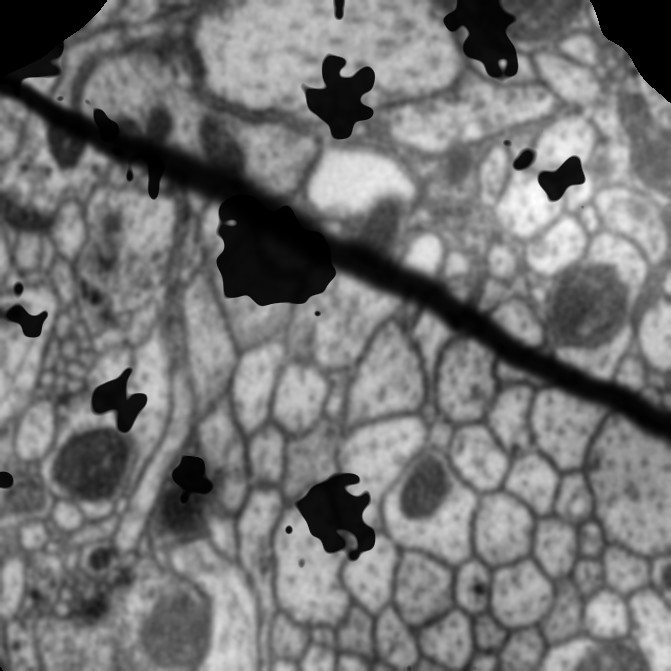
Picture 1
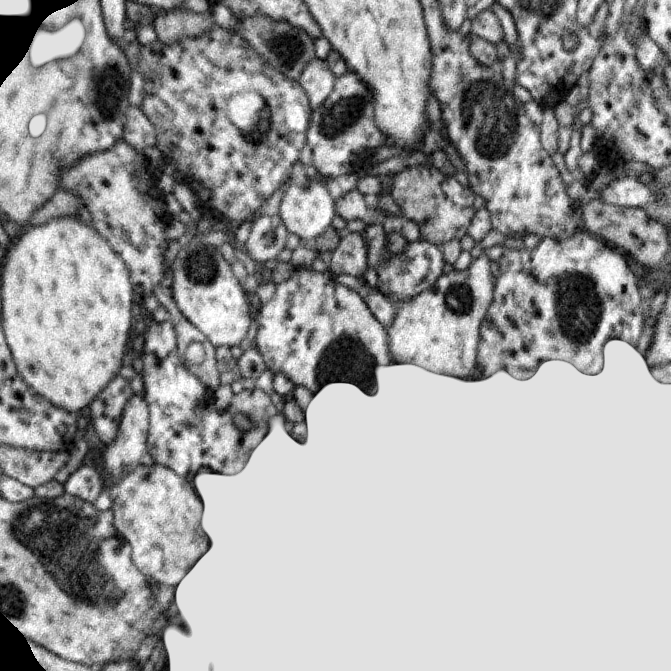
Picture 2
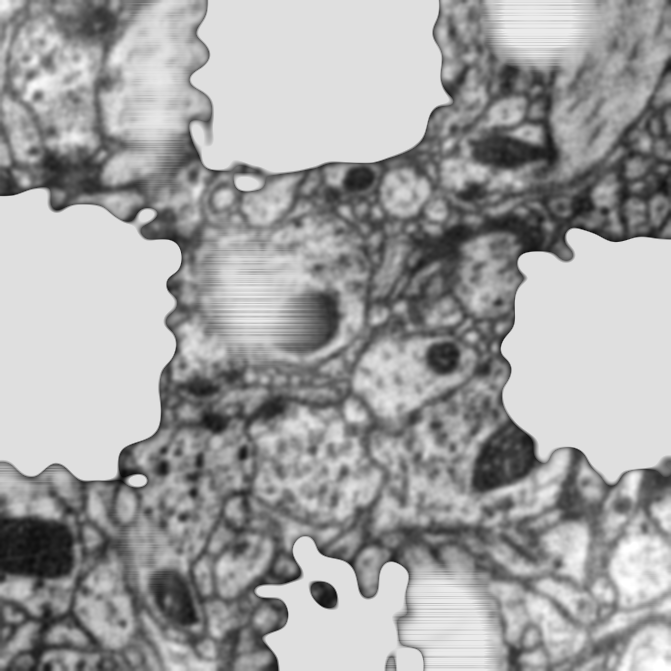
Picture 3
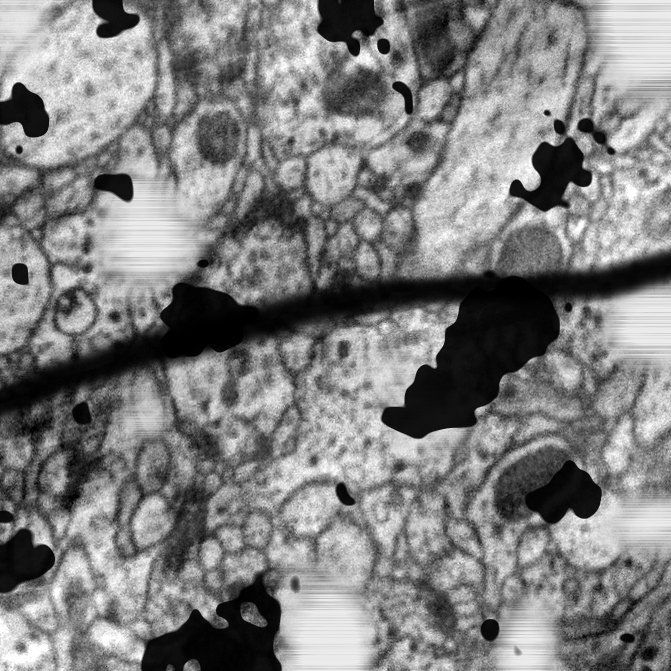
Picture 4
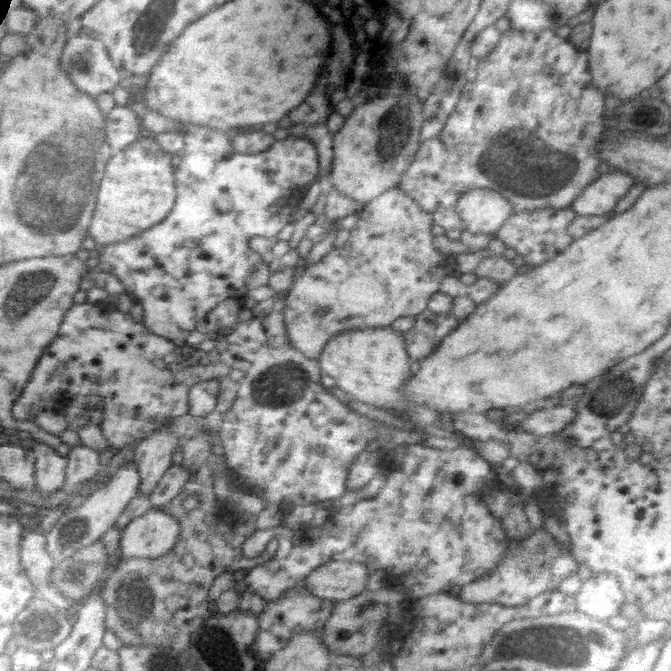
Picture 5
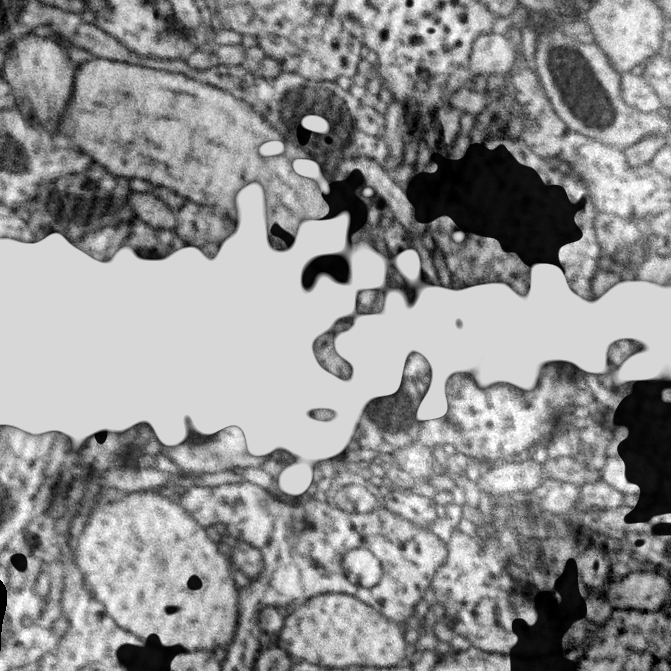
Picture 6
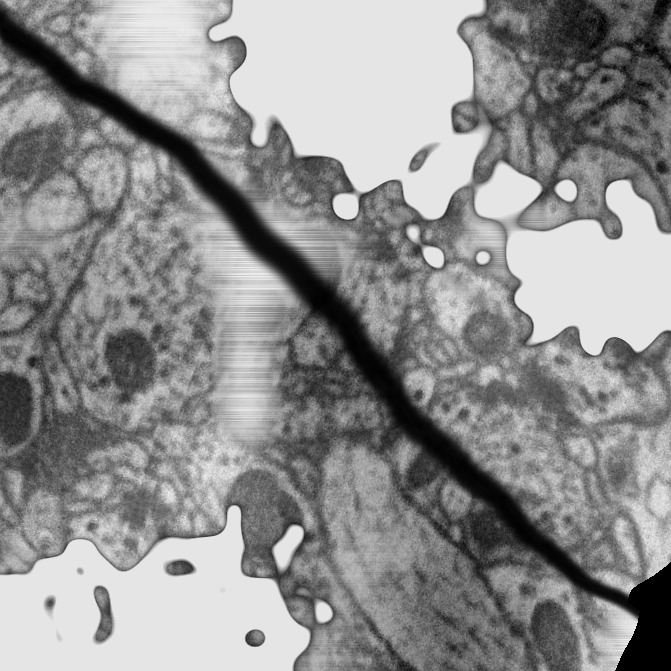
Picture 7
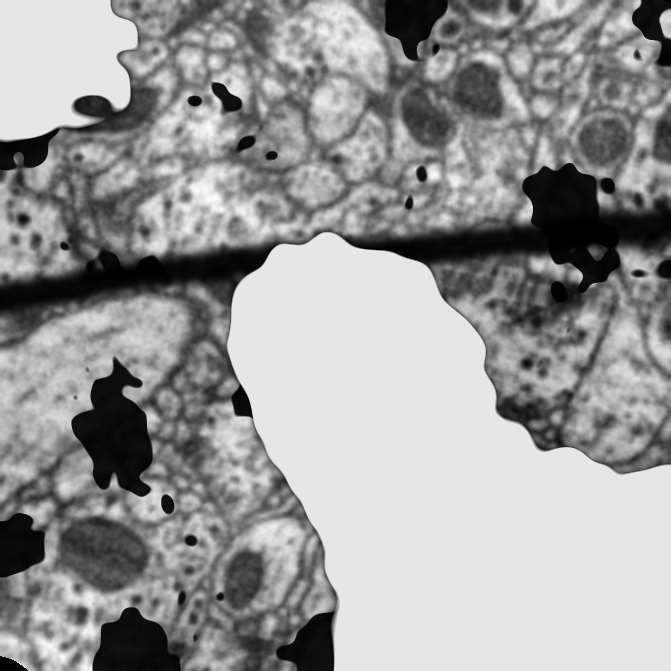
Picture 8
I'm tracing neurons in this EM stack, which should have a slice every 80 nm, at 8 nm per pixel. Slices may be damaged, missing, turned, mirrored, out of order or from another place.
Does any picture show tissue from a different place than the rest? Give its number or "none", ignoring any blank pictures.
1

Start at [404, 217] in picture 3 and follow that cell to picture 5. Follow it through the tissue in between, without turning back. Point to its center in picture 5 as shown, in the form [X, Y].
[482, 211]

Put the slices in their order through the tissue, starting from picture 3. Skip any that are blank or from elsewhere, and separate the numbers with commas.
3, 2, 7, 4, 6, 8, 5

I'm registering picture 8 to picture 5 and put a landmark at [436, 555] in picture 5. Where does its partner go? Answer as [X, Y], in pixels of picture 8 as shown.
[205, 215]

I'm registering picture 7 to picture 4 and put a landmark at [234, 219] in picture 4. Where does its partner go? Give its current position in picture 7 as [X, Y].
[415, 316]

